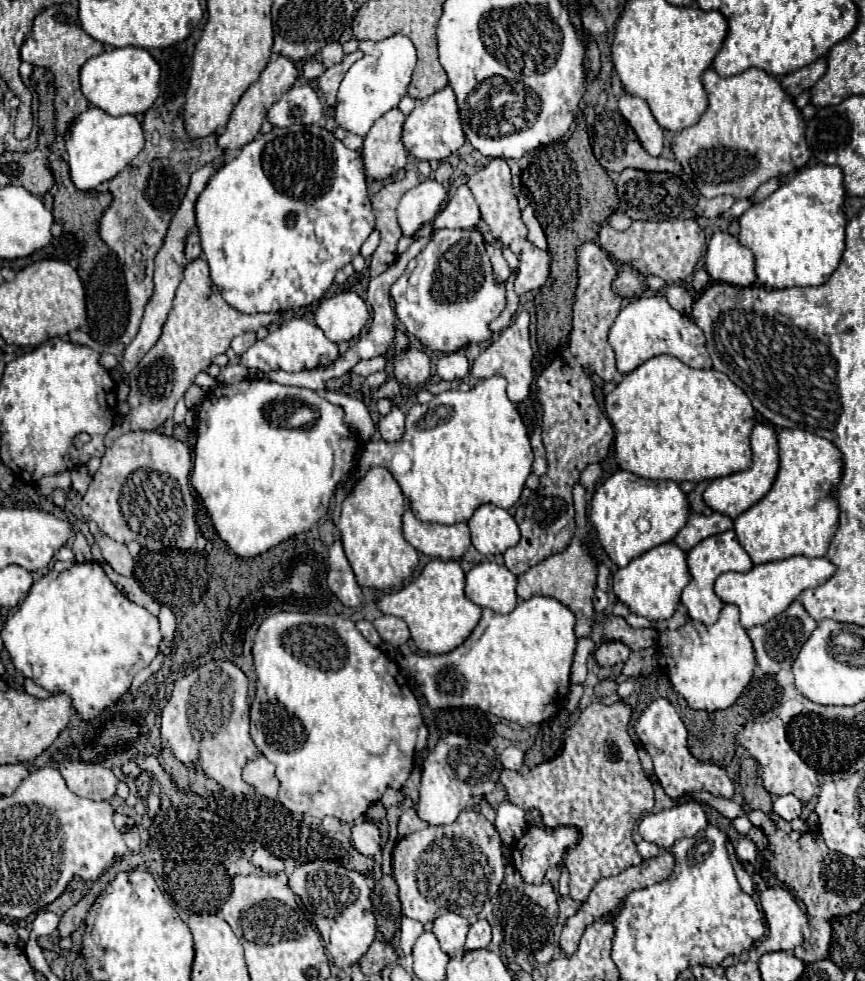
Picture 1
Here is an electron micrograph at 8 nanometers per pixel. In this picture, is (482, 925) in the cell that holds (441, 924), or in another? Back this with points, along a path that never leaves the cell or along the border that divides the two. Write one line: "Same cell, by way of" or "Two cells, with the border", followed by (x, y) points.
Two cells, with the border (464, 952), (465, 941), (467, 938), (467, 933), (470, 929), (471, 921)

